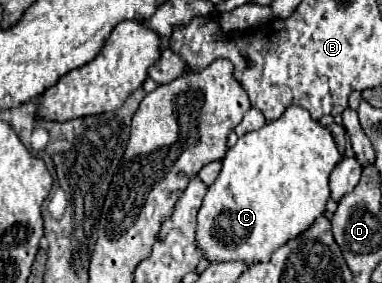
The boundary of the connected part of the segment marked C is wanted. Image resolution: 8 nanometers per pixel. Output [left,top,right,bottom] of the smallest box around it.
[197,106,341,266]

